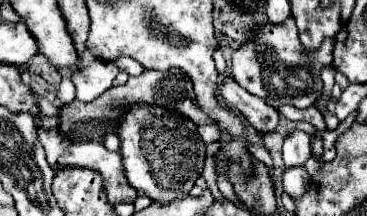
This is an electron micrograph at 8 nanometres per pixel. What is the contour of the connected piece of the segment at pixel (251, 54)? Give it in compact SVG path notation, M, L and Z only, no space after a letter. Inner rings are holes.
M289 18L287 22L275 26L267 24L257 32L247 44L243 44L237 52L233 52L233 66L231 74L239 86L247 92L263 98L269 106L277 108L279 104L293 104L297 108L313 106L323 90L323 82L319 72L323 66L329 66L333 60L333 40L327 38L317 52L305 54L295 20Z

